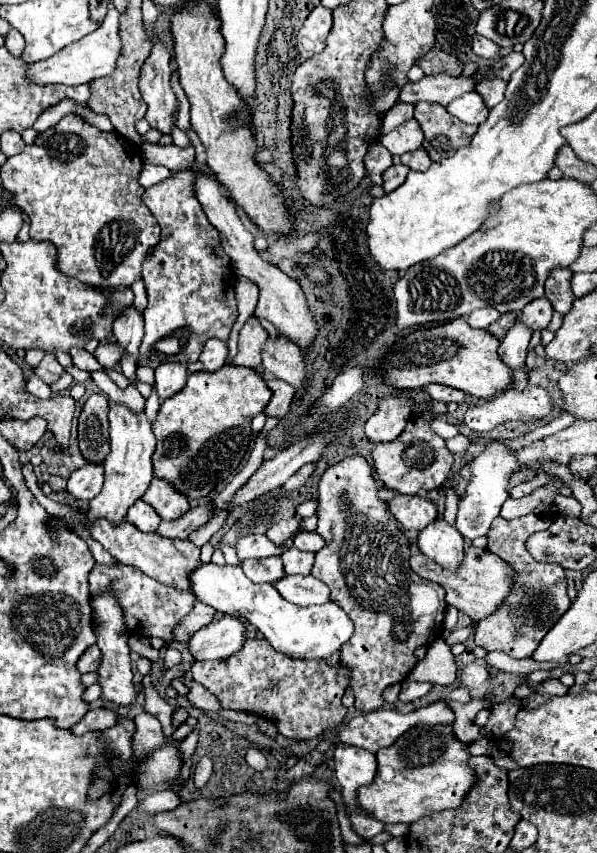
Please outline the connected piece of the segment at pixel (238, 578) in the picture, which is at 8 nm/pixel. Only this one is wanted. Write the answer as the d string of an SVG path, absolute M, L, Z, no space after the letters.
M214 562L200 564L196 570L190 572L190 588L200 602L210 604L230 616L246 618L264 634L264 638L276 652L286 654L290 658L326 660L328 656L338 652L342 644L352 638L354 632L352 620L342 608L338 608L338 604L326 602L322 606L300 608L296 604L286 602L272 584L252 582L240 566L218 566Z

